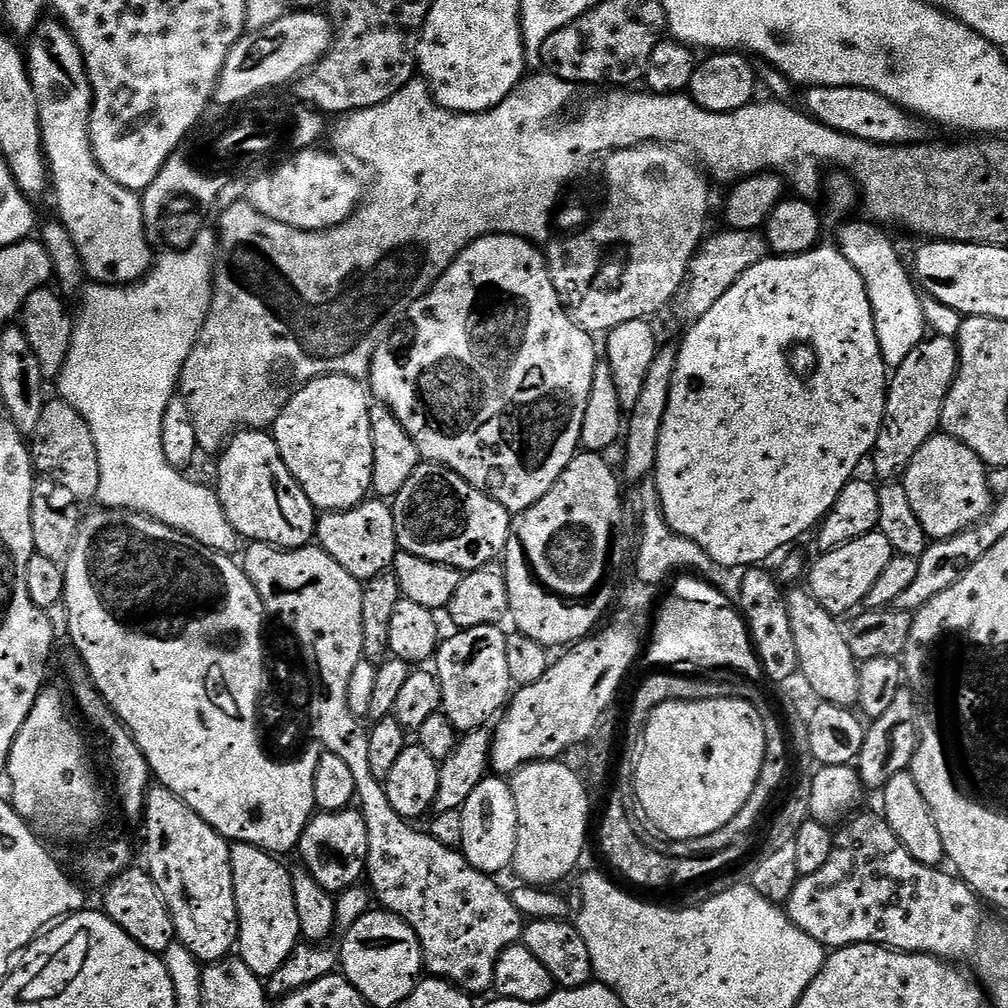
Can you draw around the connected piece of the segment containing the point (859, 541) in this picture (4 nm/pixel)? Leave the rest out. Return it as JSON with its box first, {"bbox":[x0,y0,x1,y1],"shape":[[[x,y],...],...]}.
{"bbox":[806,531,893,617],"shape":[[[880,531],[862,534],[862,538],[854,538],[854,542],[846,542],[829,552],[820,552],[813,564],[811,561],[806,572],[807,591],[811,592],[814,598],[818,598],[820,605],[831,616],[843,617],[843,612],[851,613],[863,605],[870,590],[874,590],[878,578],[882,578],[886,566],[890,566],[893,555],[889,539]]]}

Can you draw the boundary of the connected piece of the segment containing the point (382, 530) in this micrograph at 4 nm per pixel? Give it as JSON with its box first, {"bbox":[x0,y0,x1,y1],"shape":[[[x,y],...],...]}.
{"bbox":[315,498,398,582],"shape":[[[369,498],[363,504],[345,512],[323,513],[316,521],[315,539],[318,541],[319,547],[328,552],[330,558],[334,558],[334,562],[338,562],[338,566],[342,566],[342,570],[346,570],[356,580],[366,582],[378,574],[389,571],[395,561],[398,545],[392,504],[380,498]]]}

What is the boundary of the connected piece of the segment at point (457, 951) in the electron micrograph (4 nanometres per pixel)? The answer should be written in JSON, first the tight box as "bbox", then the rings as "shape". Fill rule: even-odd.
{"bbox":[319,706,525,994],"shape":[[[347,706],[336,708],[332,716],[324,720],[324,728],[319,729],[321,745],[332,752],[342,762],[346,762],[350,775],[354,777],[356,800],[362,815],[366,818],[366,834],[368,835],[368,866],[366,880],[374,893],[374,900],[383,911],[393,912],[402,918],[414,930],[424,951],[424,968],[429,977],[448,980],[457,988],[469,994],[493,991],[494,966],[498,966],[498,958],[514,943],[523,937],[525,917],[520,915],[518,906],[514,906],[511,895],[503,892],[495,884],[493,877],[486,872],[479,872],[464,856],[464,853],[443,845],[428,830],[419,832],[416,826],[403,820],[390,806],[390,798],[386,798],[384,782],[374,774],[370,766],[369,729],[363,728],[361,721],[352,715]]]}

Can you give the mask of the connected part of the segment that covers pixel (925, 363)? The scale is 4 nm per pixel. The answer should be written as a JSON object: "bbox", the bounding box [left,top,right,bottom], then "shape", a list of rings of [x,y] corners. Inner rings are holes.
{"bbox":[870,334,960,481],"shape":[[[932,334],[914,346],[906,362],[891,373],[884,425],[870,453],[870,464],[872,460],[881,481],[899,481],[910,462],[914,462],[914,454],[918,454],[925,442],[941,431],[944,399],[951,391],[959,370],[960,349],[957,341]]]}

